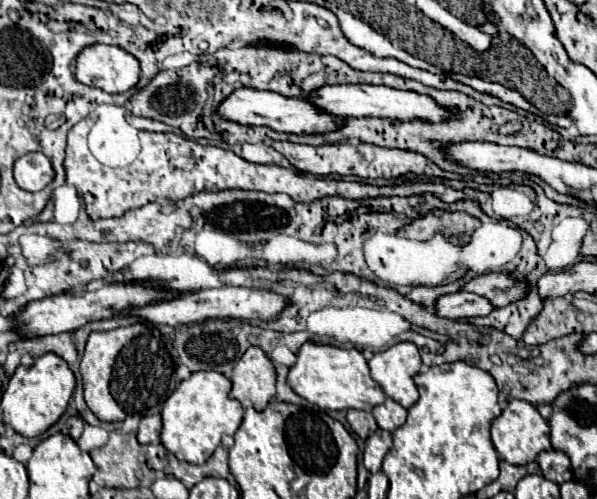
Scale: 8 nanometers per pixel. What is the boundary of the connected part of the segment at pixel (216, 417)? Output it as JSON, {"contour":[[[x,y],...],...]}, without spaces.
{"contour":[[[197,371],[185,379],[179,389],[163,405],[163,431],[161,443],[179,459],[187,463],[205,463],[223,435],[233,435],[243,419],[243,407],[239,401],[229,399],[231,381],[217,371]]]}

